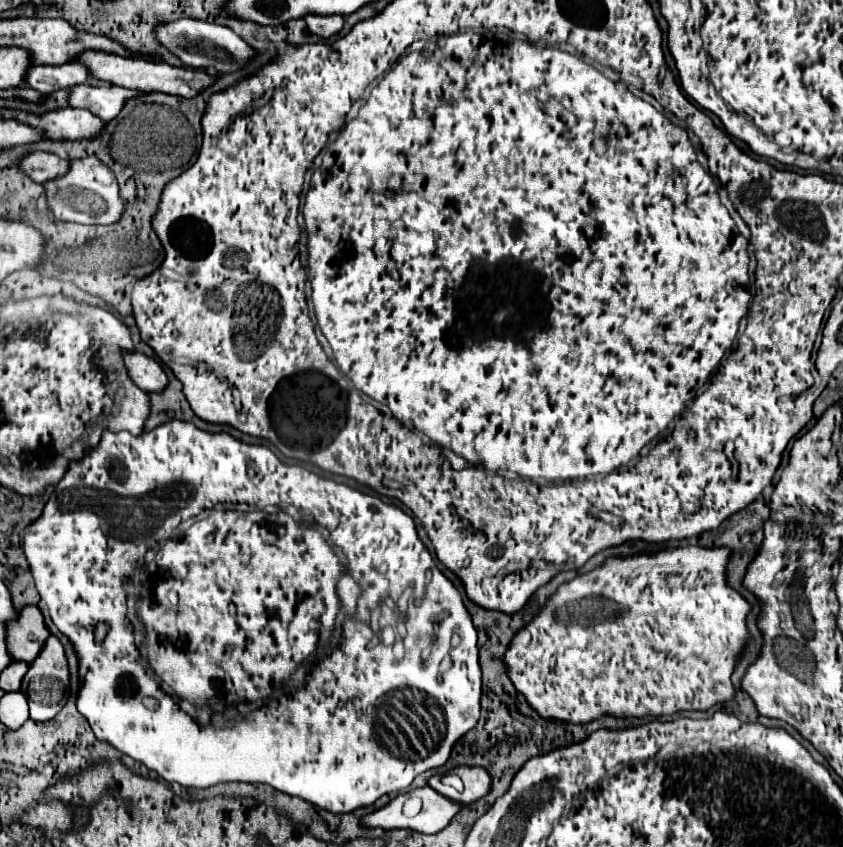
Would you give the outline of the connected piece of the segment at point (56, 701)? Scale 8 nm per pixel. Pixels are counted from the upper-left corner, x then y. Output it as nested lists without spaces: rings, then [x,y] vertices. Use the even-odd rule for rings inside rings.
[[[50,636],[42,648],[42,652],[34,658],[34,662],[30,662],[30,668],[22,680],[22,688],[20,692],[24,692],[30,700],[28,708],[30,708],[30,718],[36,722],[46,722],[52,720],[60,708],[62,708],[62,700],[64,700],[64,690],[68,686],[68,664],[66,664],[66,656],[64,656],[64,648],[58,642],[58,638]]]

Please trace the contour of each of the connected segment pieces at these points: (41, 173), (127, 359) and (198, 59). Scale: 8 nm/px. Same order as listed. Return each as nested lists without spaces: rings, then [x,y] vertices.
[[[28,152],[18,160],[18,168],[22,168],[22,172],[26,172],[34,182],[44,182],[62,176],[68,164],[50,152]]]
[[[122,350],[122,358],[124,358],[124,366],[130,380],[140,390],[158,392],[166,386],[166,374],[154,358],[140,354],[136,350]]]
[[[182,18],[170,24],[156,24],[154,34],[156,34],[156,40],[168,48],[168,52],[172,52],[176,58],[180,58],[186,66],[192,66],[192,68],[234,72],[254,56],[254,50],[242,38],[238,38],[228,26],[210,24],[206,20]]]

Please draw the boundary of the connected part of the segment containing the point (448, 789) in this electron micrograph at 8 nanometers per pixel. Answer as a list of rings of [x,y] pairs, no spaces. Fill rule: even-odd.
[[[458,766],[458,776],[464,782],[464,792],[456,792],[452,786],[440,784],[440,776],[432,776],[428,780],[428,786],[446,796],[448,800],[454,800],[458,804],[470,804],[476,802],[478,798],[486,796],[490,790],[490,776],[484,768],[480,766]]]

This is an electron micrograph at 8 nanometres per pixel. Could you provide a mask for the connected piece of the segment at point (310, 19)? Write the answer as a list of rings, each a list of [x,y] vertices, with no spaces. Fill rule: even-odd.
[[[304,16],[308,30],[322,36],[322,38],[330,38],[332,34],[342,30],[344,18],[342,16]]]

